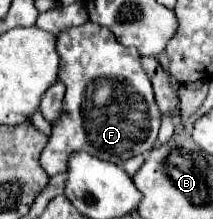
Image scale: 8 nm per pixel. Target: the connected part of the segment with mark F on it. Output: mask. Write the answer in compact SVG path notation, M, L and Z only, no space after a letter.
M85 22L79 28L69 28L57 38L57 52L61 56L61 80L67 86L65 100L63 100L63 114L53 124L53 134L47 146L41 152L41 166L49 176L67 170L67 158L75 152L87 152L107 162L121 164L137 154L145 154L153 148L159 132L161 112L153 98L151 82L141 70L141 56L135 48L127 48L119 44L111 30L97 26L93 22Z

